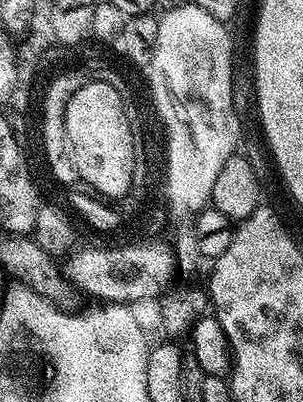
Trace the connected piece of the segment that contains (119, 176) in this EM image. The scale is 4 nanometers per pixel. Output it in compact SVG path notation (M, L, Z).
M92 79L69 99L65 111L65 131L72 159L81 181L89 184L96 194L123 193L128 184L129 153L135 151L133 135L126 118L121 95L106 81Z

